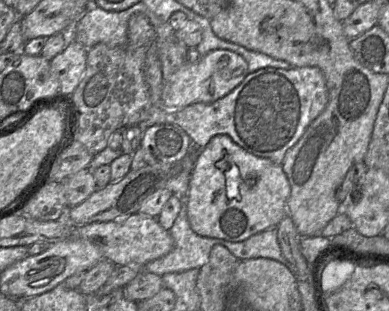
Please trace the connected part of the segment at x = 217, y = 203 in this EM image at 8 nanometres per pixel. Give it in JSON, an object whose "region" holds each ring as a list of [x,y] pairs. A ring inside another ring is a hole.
{"region":[[[216,135],[196,156],[184,201],[190,227],[196,234],[241,242],[278,226],[288,215],[290,192],[281,164],[253,155],[228,135]]]}

